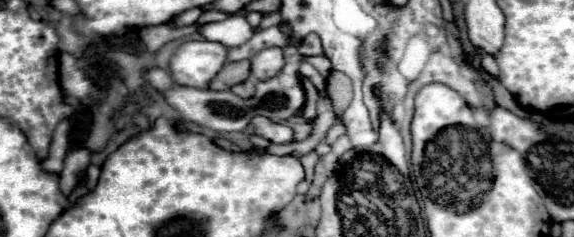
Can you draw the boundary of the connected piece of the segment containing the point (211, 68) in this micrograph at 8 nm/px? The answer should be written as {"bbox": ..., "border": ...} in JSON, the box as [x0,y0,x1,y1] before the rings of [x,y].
{"bbox":[169,41,227,89],"border":[[[185,41],[171,57],[169,61],[169,71],[175,83],[187,85],[187,87],[197,87],[197,89],[207,89],[211,79],[221,71],[221,67],[227,63],[227,47],[215,41]]]}

